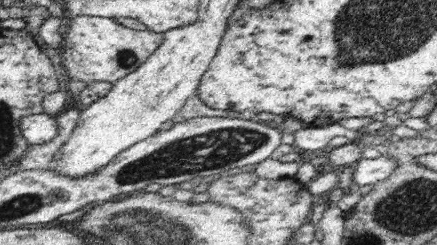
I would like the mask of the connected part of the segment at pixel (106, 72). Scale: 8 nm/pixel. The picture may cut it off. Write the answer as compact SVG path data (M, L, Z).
M75 17L63 36L61 64L65 66L69 79L111 84L133 73L164 40L162 33L132 30L115 23L113 18L101 17Z

